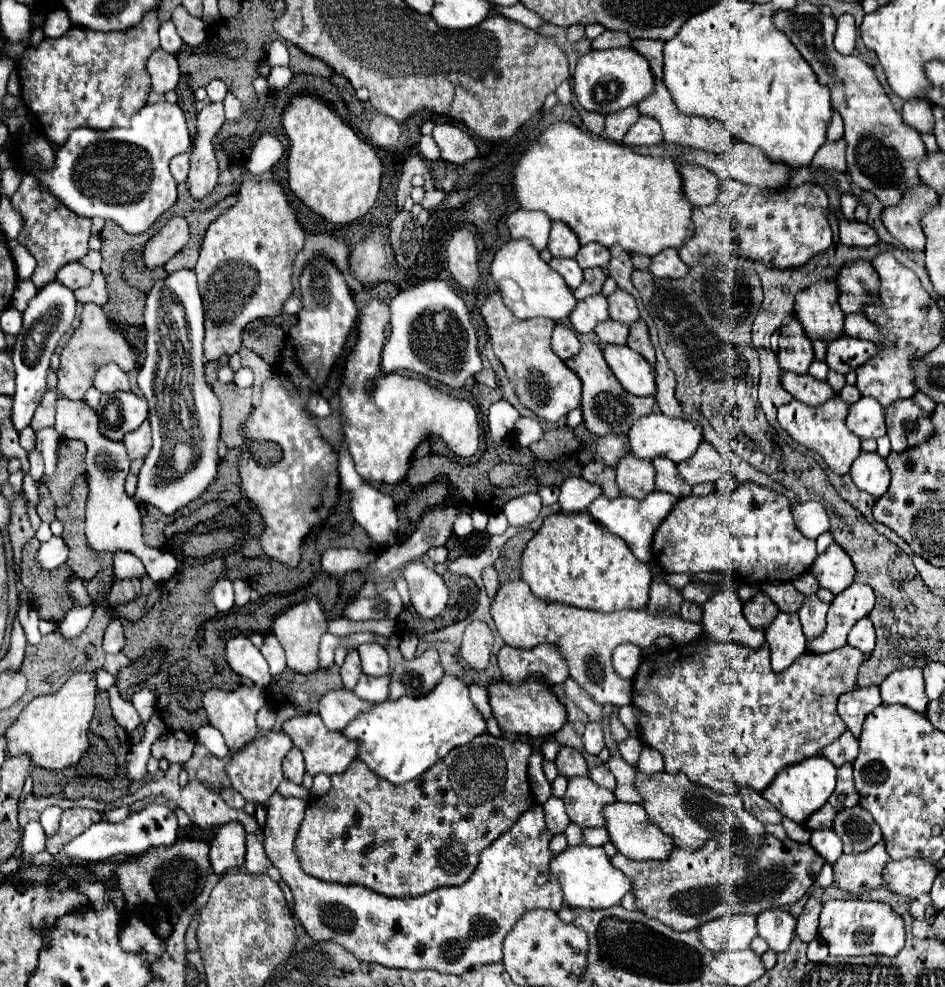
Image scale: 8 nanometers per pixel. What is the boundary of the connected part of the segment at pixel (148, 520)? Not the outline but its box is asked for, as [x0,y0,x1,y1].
[140,504,176,548]

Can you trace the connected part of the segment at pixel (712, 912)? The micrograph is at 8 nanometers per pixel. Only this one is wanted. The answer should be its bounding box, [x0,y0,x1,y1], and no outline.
[612,836,826,932]

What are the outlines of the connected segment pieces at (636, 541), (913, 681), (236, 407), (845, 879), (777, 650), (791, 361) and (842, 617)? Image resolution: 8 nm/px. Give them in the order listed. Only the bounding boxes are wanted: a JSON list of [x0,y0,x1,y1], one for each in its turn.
[[588,490,678,562],[880,668,928,712],[212,382,252,448],[834,840,890,892],[766,612,806,672],[778,320,814,374],[808,582,874,652]]

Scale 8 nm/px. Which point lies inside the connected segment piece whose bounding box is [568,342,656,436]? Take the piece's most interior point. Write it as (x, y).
(606, 407)

